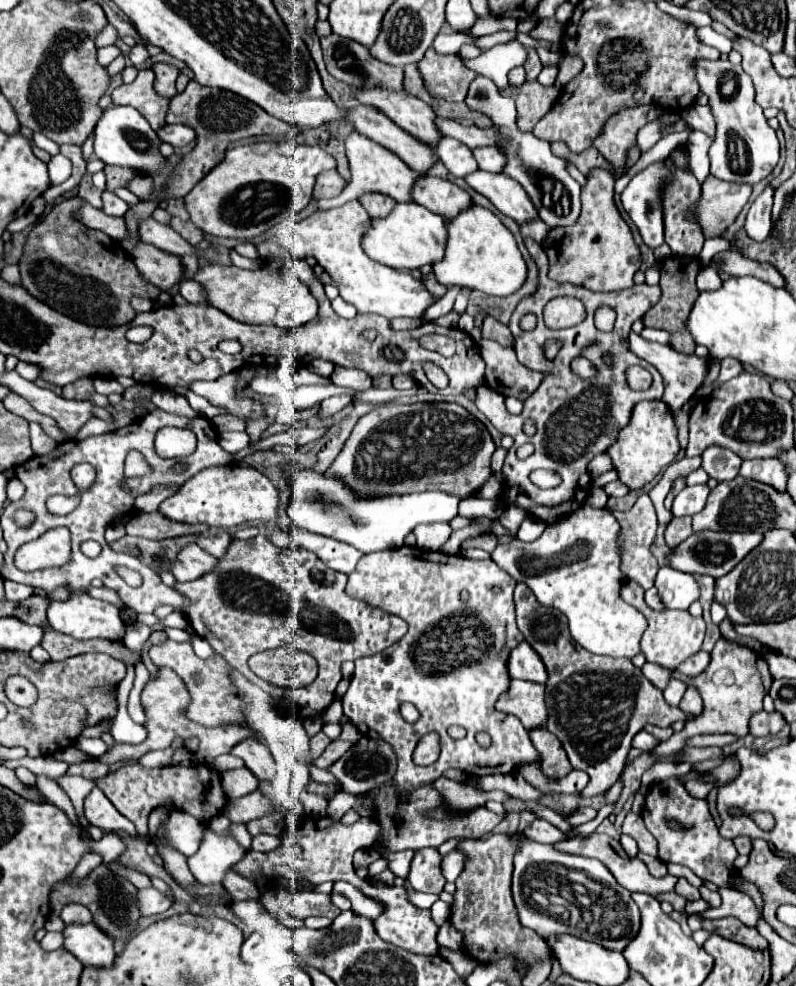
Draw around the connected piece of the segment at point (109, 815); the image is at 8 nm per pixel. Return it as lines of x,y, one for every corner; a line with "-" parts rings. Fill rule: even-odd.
94,788
86,796
86,800
84,800
84,814
86,814
86,818
88,818
90,824
98,826
104,832
118,832
118,830
122,830
122,832
126,832
132,838
138,836
134,824
128,818
124,818
110,804
110,800
104,796
104,792
100,788

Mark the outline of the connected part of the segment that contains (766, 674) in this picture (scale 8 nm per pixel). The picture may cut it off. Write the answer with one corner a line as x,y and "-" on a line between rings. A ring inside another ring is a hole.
720,638
718,644
714,646
712,660
700,676
684,678
684,674
678,674
678,670
674,670
672,678
682,680
686,686
694,686
704,700
704,710
686,722
684,730
678,734
680,740
678,744
682,744
682,740
694,734
734,734
738,738
744,738
748,734
750,716
762,710
762,698
768,694
772,684
768,664
764,662
762,656
758,656
750,648
730,644
724,638
-
744,658
754,658
754,660
744,660

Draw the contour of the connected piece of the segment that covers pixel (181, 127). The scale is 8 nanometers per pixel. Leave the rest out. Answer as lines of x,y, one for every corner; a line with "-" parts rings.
166,124
164,128
158,130
158,136
162,142
168,142
172,146
186,146
196,138
194,130
186,124

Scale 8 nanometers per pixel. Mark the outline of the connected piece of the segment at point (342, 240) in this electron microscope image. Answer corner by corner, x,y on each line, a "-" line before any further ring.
350,200
344,206
326,212
314,212
304,218
304,224
292,224
292,256
306,260
314,268
316,276
324,284
336,286
340,290
340,296
346,302
354,304
360,314
380,314
388,320
396,316
420,318
436,302
434,296
420,280
412,278
406,272
398,272
380,262
374,262
364,254
360,238
362,230
368,228
368,222
370,216
358,200

